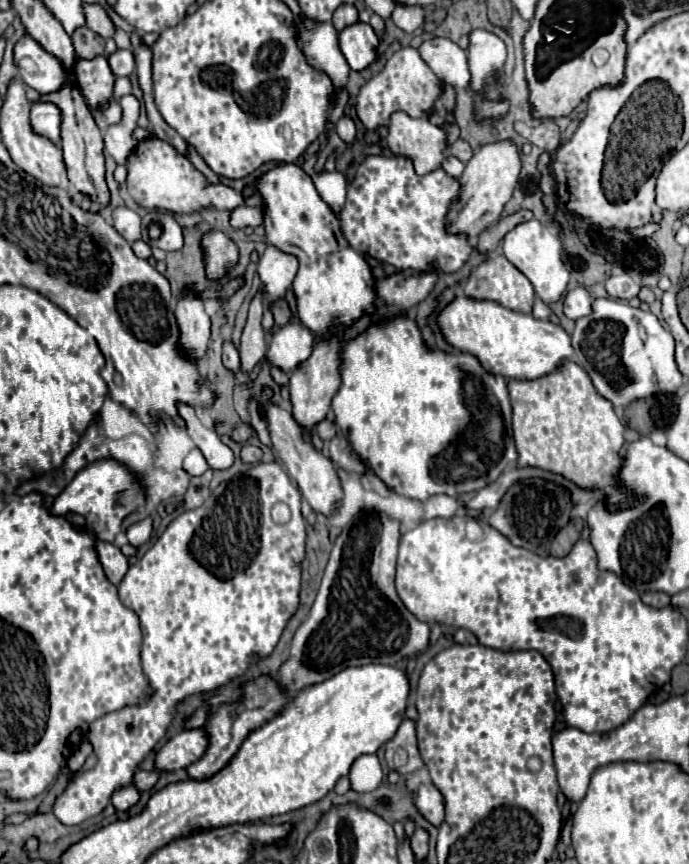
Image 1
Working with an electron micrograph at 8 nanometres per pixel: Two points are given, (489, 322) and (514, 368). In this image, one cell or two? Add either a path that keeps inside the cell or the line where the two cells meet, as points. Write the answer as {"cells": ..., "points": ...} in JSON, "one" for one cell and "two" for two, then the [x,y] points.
{"cells":"one","points":[[507,337]]}

